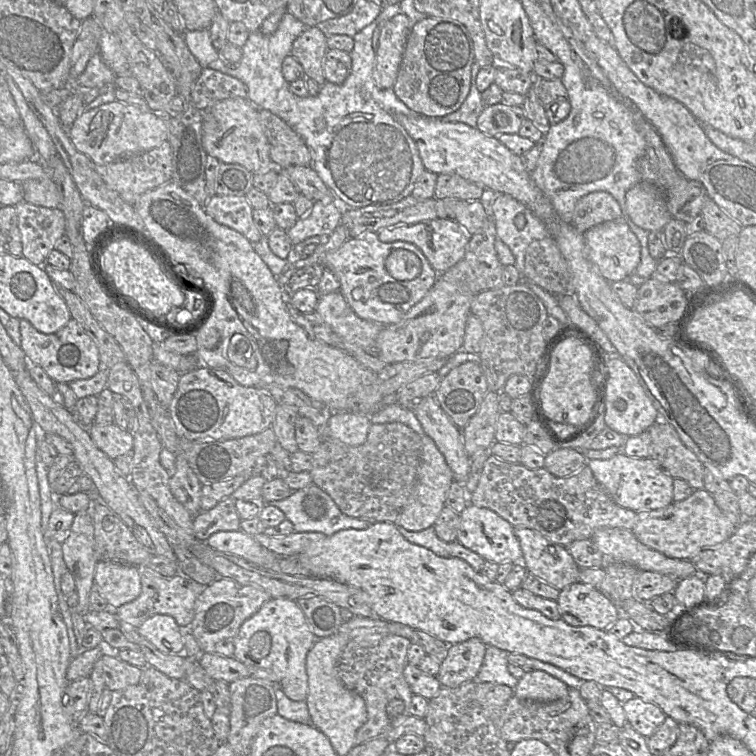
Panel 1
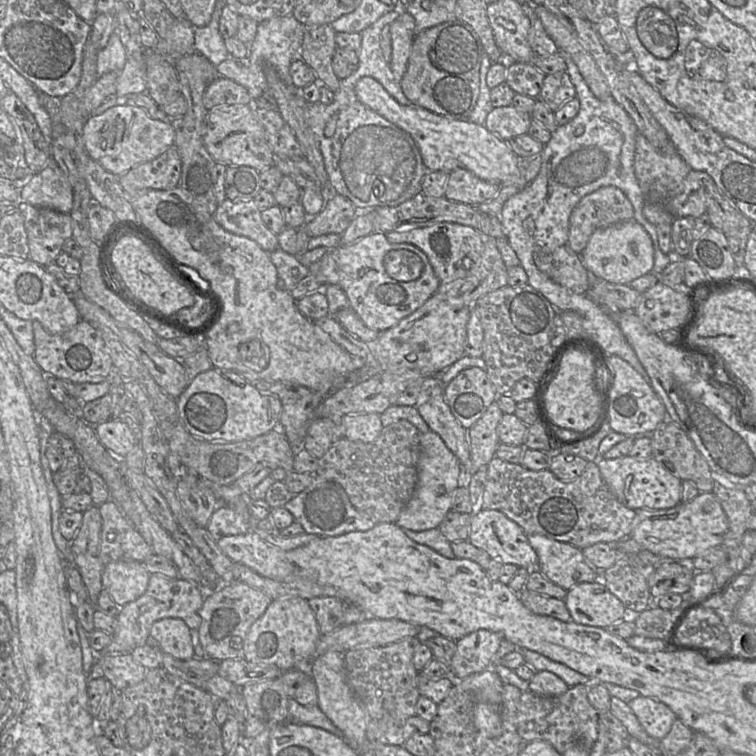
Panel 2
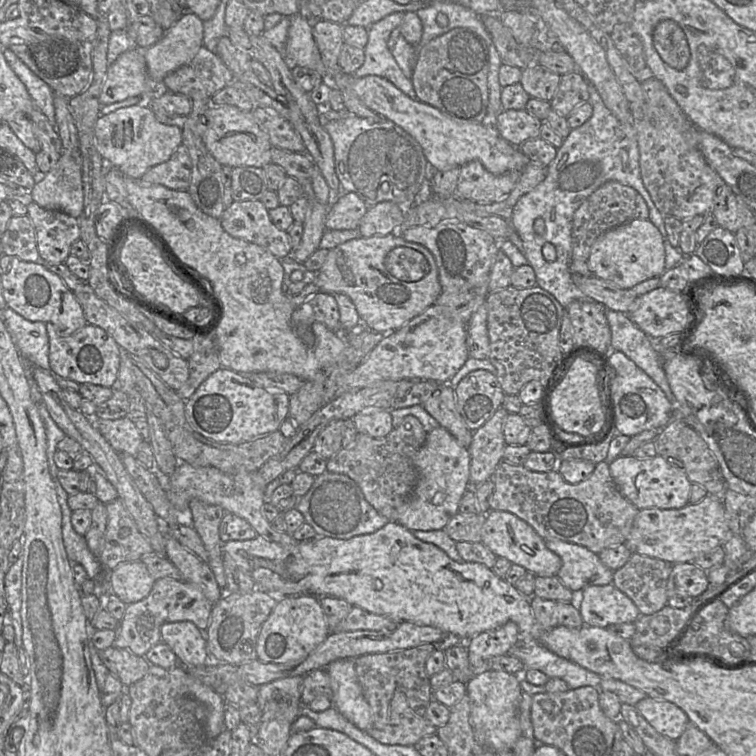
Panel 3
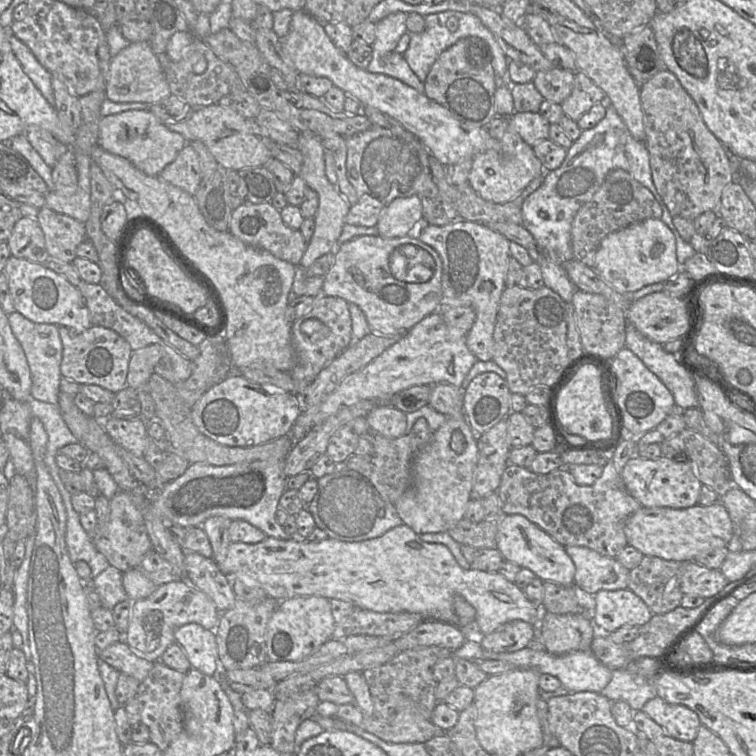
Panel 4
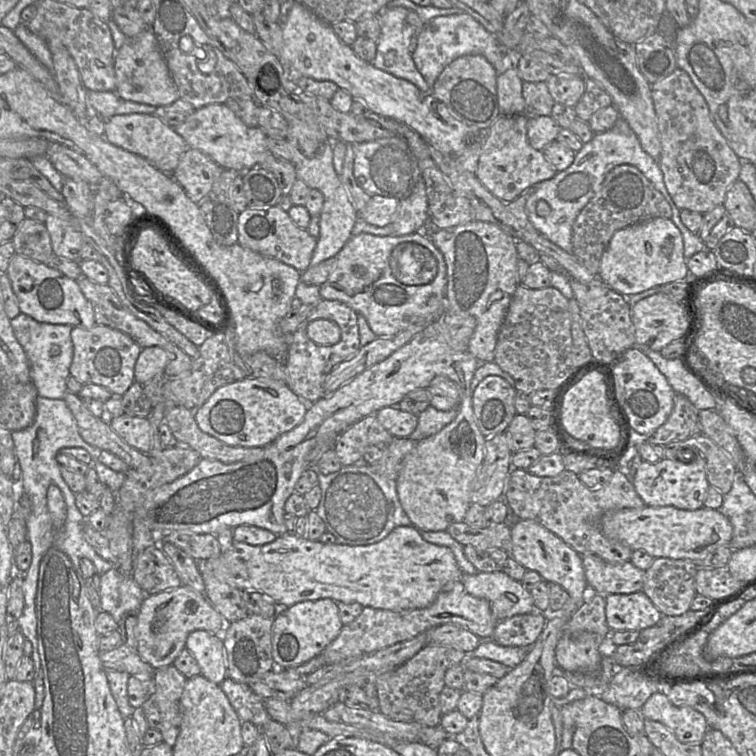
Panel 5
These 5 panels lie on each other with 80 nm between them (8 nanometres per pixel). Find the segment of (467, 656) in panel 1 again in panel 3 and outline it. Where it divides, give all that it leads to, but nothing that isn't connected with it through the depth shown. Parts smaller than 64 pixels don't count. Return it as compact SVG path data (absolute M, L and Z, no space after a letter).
M507 622L494 630L481 632L465 641L468 660L474 674L489 670L489 660L510 653L519 641L519 628Z

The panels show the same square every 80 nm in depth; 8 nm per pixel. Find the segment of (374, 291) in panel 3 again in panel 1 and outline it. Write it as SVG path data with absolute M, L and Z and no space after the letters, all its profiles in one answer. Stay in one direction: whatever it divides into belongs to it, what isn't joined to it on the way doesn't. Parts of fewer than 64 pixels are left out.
M367 232L360 237L349 238L338 249L328 252L324 267L335 275L340 283L339 291L357 316L381 326L399 322L439 279L439 274L418 247L403 241L384 243L379 240L377 232Z

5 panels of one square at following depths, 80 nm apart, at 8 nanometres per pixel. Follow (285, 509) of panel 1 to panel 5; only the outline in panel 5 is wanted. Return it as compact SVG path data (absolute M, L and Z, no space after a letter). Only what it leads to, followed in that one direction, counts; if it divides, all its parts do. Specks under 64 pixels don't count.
M364 460L328 475L318 475L321 498L315 512L323 520L326 531L333 534L339 544L349 546L370 545L383 540L399 526L412 522L403 510L397 492L397 481L372 472Z

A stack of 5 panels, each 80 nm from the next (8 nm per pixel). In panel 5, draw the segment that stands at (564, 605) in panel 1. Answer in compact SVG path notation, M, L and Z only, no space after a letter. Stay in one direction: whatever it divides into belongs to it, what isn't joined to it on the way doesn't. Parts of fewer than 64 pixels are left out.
M643 593L605 595L606 622L612 632L641 631L654 626L663 615Z

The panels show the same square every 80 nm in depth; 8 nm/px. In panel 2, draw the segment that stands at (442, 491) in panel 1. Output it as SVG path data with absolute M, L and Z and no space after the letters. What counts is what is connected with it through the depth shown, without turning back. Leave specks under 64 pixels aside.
M435 432L423 434L417 459L418 484L415 493L401 512L396 525L412 531L438 528L446 514L451 511L453 493L464 483L464 473L458 458Z

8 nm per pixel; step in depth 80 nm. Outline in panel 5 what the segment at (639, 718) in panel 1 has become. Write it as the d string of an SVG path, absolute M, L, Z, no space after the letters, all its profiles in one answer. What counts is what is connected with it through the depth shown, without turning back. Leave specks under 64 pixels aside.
M663 692L653 694L640 711L645 719L663 724L682 743L700 745L709 729L700 712L674 706Z

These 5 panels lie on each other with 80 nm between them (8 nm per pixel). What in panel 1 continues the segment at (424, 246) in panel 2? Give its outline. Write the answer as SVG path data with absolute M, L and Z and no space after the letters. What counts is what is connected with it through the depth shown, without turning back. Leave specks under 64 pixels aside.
M435 219L412 225L383 228L377 231L377 236L384 243L403 241L415 245L422 251L433 269L438 274L442 274L463 259L467 244L472 235L456 221Z

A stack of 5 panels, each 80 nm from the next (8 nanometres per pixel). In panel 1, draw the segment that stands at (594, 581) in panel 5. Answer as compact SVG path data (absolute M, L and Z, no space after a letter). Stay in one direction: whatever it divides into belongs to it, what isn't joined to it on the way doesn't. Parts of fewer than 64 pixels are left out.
M514 527L522 550L522 564L532 574L558 590L579 582L580 568L567 547L555 544L538 531Z

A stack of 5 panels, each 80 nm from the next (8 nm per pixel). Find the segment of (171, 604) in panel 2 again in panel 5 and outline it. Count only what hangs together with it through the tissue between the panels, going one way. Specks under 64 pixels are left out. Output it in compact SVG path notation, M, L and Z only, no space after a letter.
M181 585L147 596L136 612L137 623L134 635L137 640L136 653L154 670L173 665L181 651L186 648L189 634L195 630L216 633L223 625L222 615L206 597L189 586Z

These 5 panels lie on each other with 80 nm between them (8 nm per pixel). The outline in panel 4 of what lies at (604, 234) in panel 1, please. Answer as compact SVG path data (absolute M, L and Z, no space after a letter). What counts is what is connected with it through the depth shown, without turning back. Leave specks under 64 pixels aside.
M648 218L608 234L596 252L593 269L616 291L626 294L647 285L664 283L681 270L676 256L676 238L661 220Z

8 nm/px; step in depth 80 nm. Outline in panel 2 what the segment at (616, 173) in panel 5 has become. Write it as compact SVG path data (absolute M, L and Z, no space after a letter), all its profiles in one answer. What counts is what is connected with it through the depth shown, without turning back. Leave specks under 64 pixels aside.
M605 186L584 196L570 215L567 246L581 255L591 235L598 229L633 220L635 211L625 193Z

